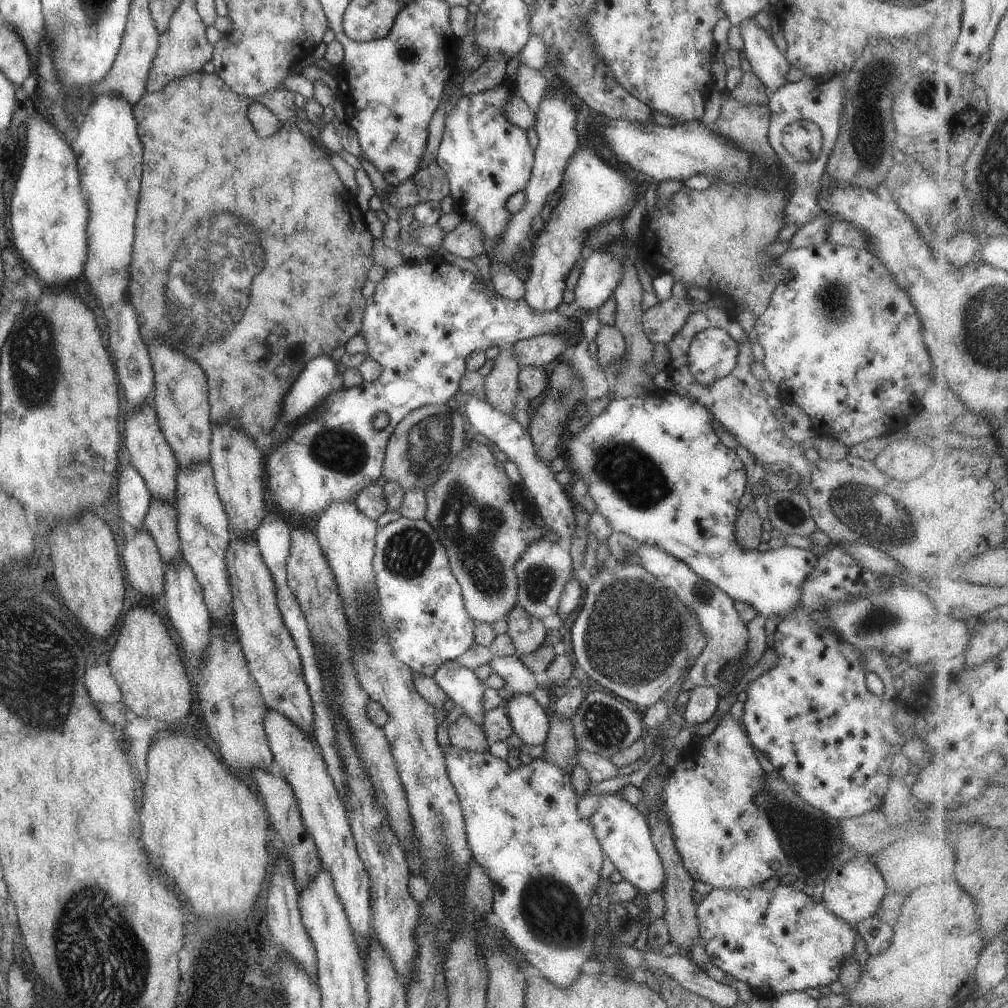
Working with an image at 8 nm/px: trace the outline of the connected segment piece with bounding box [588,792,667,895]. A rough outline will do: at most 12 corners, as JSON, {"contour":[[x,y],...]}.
{"contour":[[615,792],[588,820],[623,880],[647,895],[667,879],[637,806]]}

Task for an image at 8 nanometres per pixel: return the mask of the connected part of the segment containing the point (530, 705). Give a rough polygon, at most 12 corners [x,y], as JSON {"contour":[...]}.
{"contour":[[532,694],[503,702],[524,745],[546,743],[549,711]]}

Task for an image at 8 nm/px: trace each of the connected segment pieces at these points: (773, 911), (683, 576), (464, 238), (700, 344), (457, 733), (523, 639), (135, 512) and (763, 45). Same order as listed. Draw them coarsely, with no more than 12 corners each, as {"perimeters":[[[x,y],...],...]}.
{"perimeters":[[[778,885],[697,904],[710,962],[768,996],[838,981],[856,934]],[[640,543],[638,559],[698,616],[708,638],[681,690],[718,687],[748,628],[734,601],[684,562]],[[464,219],[442,245],[457,257],[484,252],[480,226]],[[707,327],[687,353],[694,378],[710,386],[734,370],[739,348]],[[460,716],[448,730],[450,743],[484,753],[487,735],[480,725]],[[516,604],[504,619],[517,657],[544,642],[544,623]],[[130,462],[117,482],[122,518],[140,530],[152,502]],[[742,21],[742,55],[753,73],[776,92],[791,66],[771,35]]]}

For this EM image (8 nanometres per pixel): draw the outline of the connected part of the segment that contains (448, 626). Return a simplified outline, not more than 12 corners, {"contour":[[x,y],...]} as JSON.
{"contour":[[425,518],[380,528],[376,609],[392,654],[430,678],[475,643]]}

